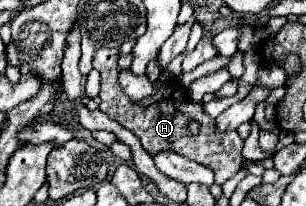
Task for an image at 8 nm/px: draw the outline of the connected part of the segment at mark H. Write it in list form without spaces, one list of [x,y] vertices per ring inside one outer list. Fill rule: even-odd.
[[[98,49],[94,53],[94,69],[98,69],[100,77],[102,77],[100,93],[98,93],[100,111],[104,111],[110,119],[118,121],[122,127],[130,129],[142,141],[142,147],[146,147],[148,153],[158,153],[162,149],[176,151],[182,157],[192,159],[192,161],[202,163],[204,167],[212,169],[218,185],[222,185],[224,181],[228,181],[242,169],[244,141],[238,137],[236,131],[226,131],[226,133],[214,131],[214,127],[210,127],[210,123],[214,123],[214,119],[210,119],[202,111],[202,103],[192,103],[188,97],[184,97],[182,87],[170,85],[166,89],[160,89],[156,95],[152,95],[140,103],[134,103],[134,101],[130,101],[130,97],[126,97],[126,93],[118,85],[120,69],[118,69],[118,51],[116,49]],[[190,119],[196,119],[200,123],[200,133],[196,137],[192,137],[188,133]]]

